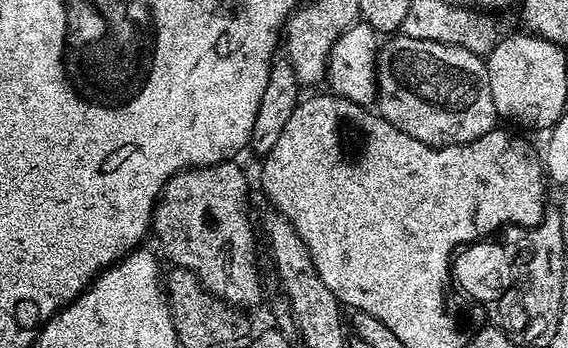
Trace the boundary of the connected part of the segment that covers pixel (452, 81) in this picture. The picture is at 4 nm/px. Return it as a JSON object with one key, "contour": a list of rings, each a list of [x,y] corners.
{"contour":[[[400,33],[380,44],[377,53],[377,102],[379,114],[395,129],[423,141],[428,147],[453,147],[457,143],[470,143],[483,133],[498,126],[499,116],[492,104],[488,85],[488,69],[482,56],[462,47],[439,41],[419,41]]]}

